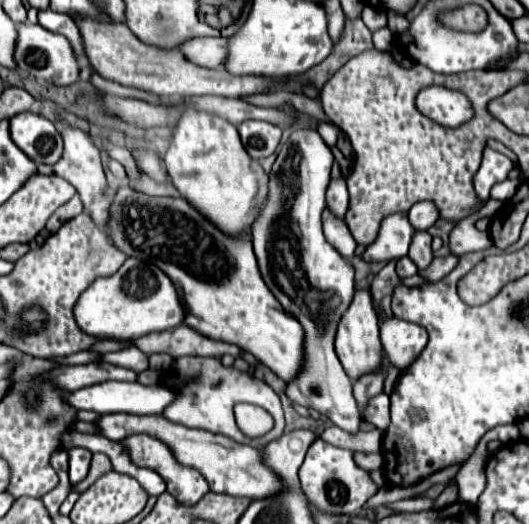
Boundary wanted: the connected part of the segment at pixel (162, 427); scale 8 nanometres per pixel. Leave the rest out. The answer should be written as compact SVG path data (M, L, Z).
M103 414L95 420L95 426L101 436L113 438L113 440L123 440L131 434L149 434L153 438L163 440L169 446L169 450L173 450L173 456L177 456L181 464L195 468L203 474L203 478L209 482L209 488L213 492L261 500L261 498L269 498L277 494L283 488L281 480L263 464L259 448L237 444L235 440L227 436L213 434L207 430L185 428L181 424L173 424L163 414L153 414L145 418L135 416L135 414Z

